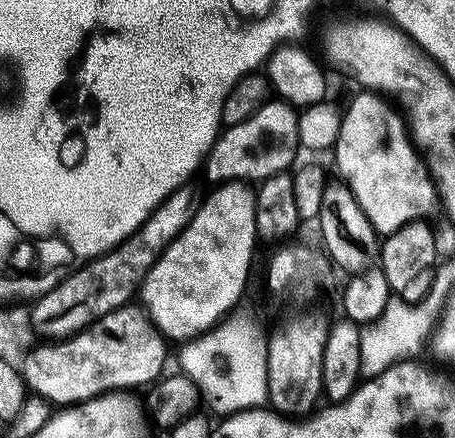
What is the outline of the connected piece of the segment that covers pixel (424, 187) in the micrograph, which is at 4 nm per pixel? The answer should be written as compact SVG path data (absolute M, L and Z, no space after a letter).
M359 94L363 95L357 96L348 105L347 111L345 107L342 112L341 129L333 148L335 167L339 170L338 178L346 183L357 205L361 205L365 217L369 217L376 236L388 237L407 223L427 217L427 214L437 207L435 182L431 180L431 173L427 170L427 164L423 162L405 126L402 114L386 98L378 94Z

